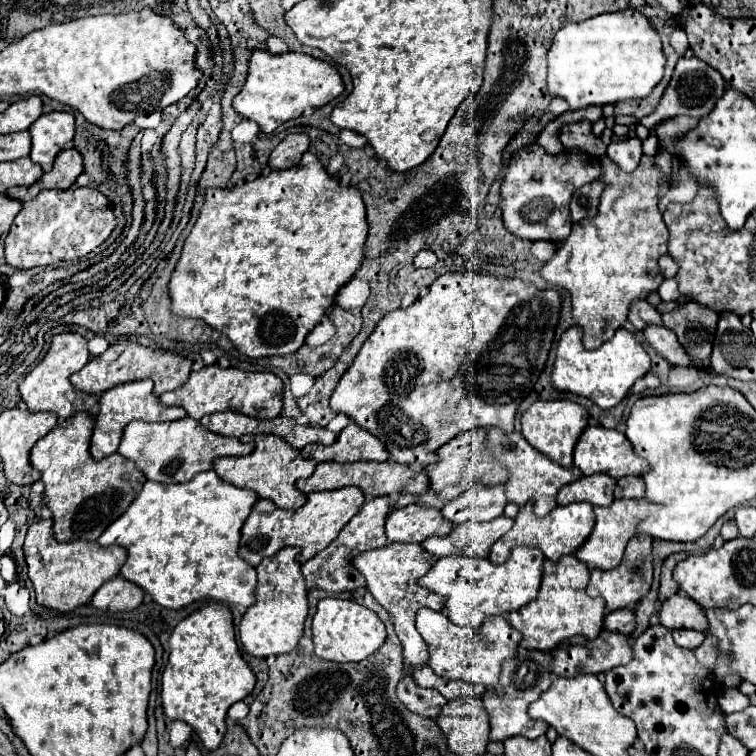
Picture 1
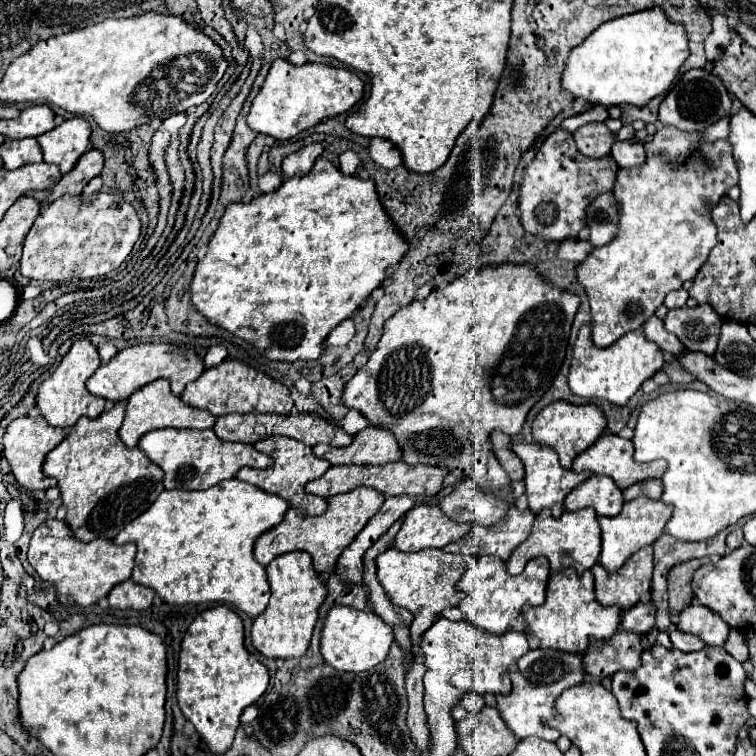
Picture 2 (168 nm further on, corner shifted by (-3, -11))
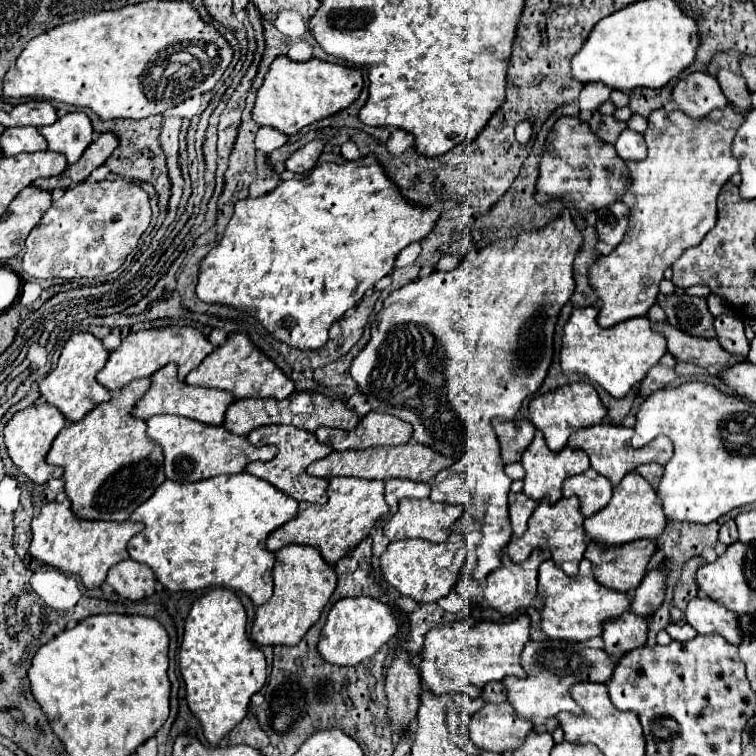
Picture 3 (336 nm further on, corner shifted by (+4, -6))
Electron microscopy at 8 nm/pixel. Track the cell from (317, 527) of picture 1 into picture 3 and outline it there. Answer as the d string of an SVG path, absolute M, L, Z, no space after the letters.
M332 478L330 486L328 486L328 502L324 506L320 504L308 504L308 502L300 502L300 510L298 516L290 522L286 522L284 526L280 526L278 530L274 530L266 542L266 548L276 552L286 544L302 544L302 546L314 546L320 550L322 558L328 564L336 564L340 558L344 558L348 552L352 552L366 536L370 536L370 532L378 526L380 520L390 516L390 508L384 500L384 482L382 480L360 480L360 478Z

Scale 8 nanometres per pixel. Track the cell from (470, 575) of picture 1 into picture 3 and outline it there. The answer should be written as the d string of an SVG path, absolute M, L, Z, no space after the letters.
M542 548L534 550L528 556L528 560L524 560L520 564L516 564L508 556L504 556L502 558L502 566L496 568L494 572L490 572L484 584L478 584L474 578L458 578L456 590L464 598L466 604L470 604L476 598L482 598L486 606L496 608L502 614L512 614L512 612L516 612L520 608L528 608L528 606L541 609L543 607L543 601L538 591L538 566L540 566L542 560L548 560L548 558L550 558L550 552L548 550L542 550Z

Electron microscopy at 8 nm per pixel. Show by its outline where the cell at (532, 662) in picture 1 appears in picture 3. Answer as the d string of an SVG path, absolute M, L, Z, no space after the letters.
M530 640L522 652L522 668L526 678L504 678L508 688L508 702L514 706L518 716L528 718L534 724L546 726L550 732L558 726L556 714L566 710L572 714L582 714L582 708L570 698L570 688L578 682L610 682L612 672L616 670L616 660L612 660L600 648L588 648L582 642L558 642Z

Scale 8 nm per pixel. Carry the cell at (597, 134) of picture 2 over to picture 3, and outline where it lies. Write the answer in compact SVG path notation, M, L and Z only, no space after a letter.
M594 112L590 118L590 128L594 134L598 134L598 138L614 144L618 140L620 132L626 130L626 122L620 122L614 116L602 116L600 112Z

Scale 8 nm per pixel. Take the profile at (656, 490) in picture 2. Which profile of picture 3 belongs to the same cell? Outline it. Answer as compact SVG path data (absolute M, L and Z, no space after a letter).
M650 462L650 464L638 466L636 472L640 472L640 474L650 482L650 486L656 490L656 488L658 488L658 482L660 482L660 478L662 478L662 474L664 474L664 468L662 468L660 464L656 464L656 462Z

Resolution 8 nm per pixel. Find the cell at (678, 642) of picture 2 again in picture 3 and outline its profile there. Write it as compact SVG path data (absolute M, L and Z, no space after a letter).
M670 622L666 632L672 636L672 640L680 640L680 642L696 636L696 630L688 622Z

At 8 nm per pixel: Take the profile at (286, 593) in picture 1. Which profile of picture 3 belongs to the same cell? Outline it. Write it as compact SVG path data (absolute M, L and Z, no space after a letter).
M288 544L276 552L272 578L274 578L274 594L268 602L258 606L250 636L260 646L296 644L310 630L310 626L320 618L322 608L326 606L332 592L336 590L334 566L324 562L318 550L310 546Z

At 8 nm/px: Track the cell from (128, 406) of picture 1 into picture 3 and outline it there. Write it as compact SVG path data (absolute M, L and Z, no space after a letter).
M168 364L164 368L160 368L154 376L152 376L152 386L146 392L146 396L136 404L134 414L136 418L144 418L148 420L150 416L156 414L178 414L178 416L186 416L204 424L214 424L220 426L224 422L224 414L228 410L228 406L236 400L234 394L226 392L226 390L214 390L214 388L202 388L202 386L188 386L186 382L178 380L176 376L178 366Z

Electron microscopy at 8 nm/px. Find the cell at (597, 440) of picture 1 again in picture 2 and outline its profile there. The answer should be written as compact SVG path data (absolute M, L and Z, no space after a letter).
M605 433L601 435L589 449L585 449L583 453L579 453L573 461L573 471L575 473L583 473L583 471L589 471L593 475L607 475L611 477L617 487L621 489L627 489L631 487L633 483L639 483L639 481L645 481L645 479L659 479L667 469L667 463L665 461L653 461L653 463L635 463L633 461L633 443L627 441L627 439L621 439L619 435L613 435L613 433Z

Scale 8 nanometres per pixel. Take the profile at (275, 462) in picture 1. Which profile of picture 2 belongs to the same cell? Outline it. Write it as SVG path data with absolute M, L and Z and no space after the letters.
M267 437L267 439L261 439L255 443L255 449L273 457L273 465L267 467L267 469L249 469L249 467L241 467L241 471L237 473L237 479L239 481L245 481L245 483L251 483L259 489L263 489L265 493L273 493L273 495L279 495L281 499L289 501L291 507L295 509L301 509L305 511L307 515L321 515L327 507L325 499L323 497L313 497L313 495L307 495L305 493L305 483L321 477L331 465L325 461L325 459L319 459L313 455L311 447L299 443L299 441L293 441L289 437Z

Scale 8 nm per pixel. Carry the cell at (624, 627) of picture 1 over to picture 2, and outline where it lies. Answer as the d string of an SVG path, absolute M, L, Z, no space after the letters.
M637 603L629 611L623 613L621 627L625 631L635 631L639 635L647 635L655 625L655 607L653 603Z

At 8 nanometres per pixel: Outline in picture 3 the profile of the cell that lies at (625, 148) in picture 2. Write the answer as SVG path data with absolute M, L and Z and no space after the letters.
M626 128L620 138L616 140L616 152L622 160L642 160L646 158L646 144L644 144L644 136Z

